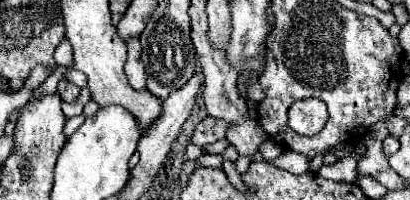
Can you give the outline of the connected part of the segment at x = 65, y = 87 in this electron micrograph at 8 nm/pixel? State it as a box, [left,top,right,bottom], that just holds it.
[59,80,81,102]

